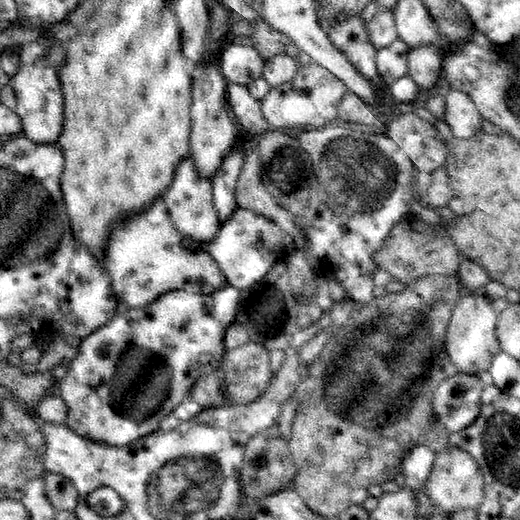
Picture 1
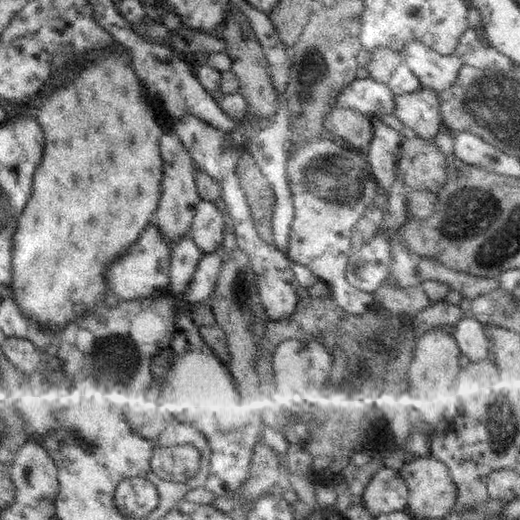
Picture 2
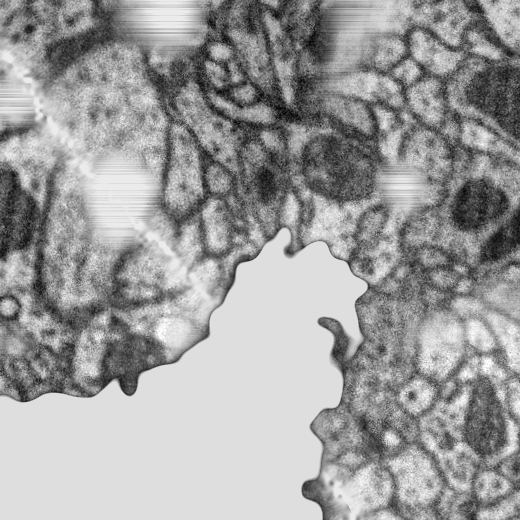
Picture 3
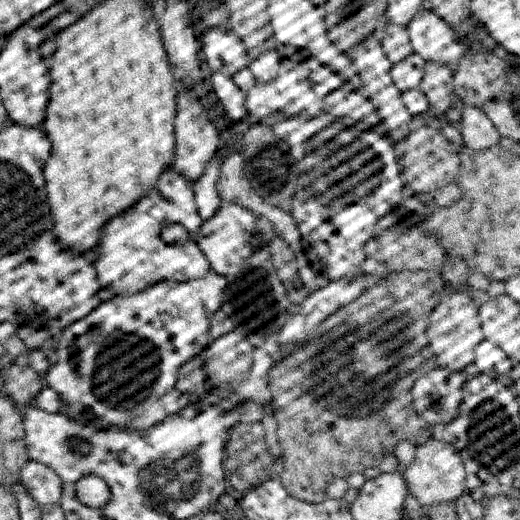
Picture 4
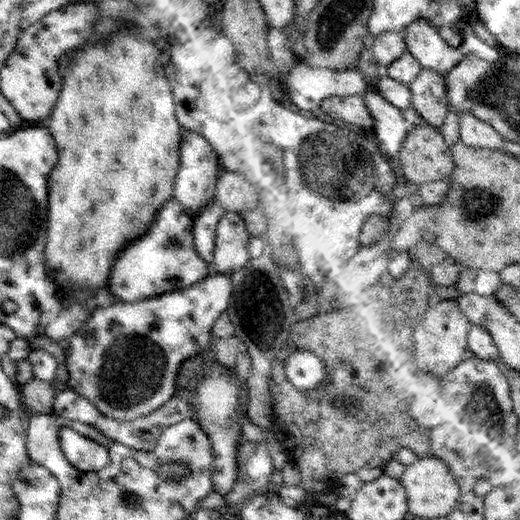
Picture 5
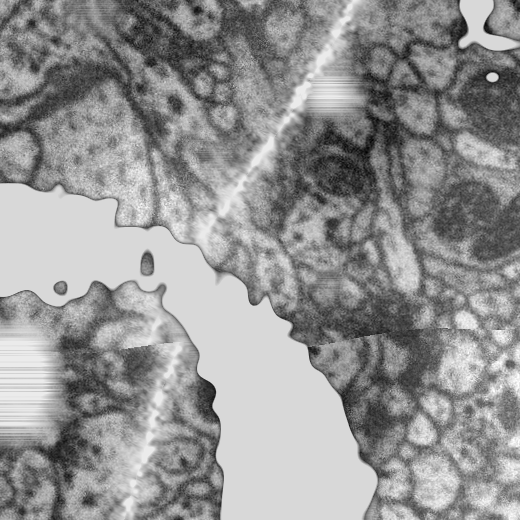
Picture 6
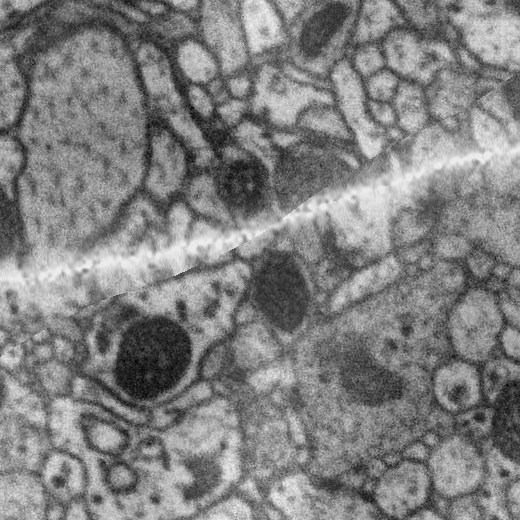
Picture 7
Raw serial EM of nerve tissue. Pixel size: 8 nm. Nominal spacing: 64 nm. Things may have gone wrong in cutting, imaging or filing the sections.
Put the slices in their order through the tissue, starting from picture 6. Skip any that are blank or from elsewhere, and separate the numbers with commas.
6, 2, 3, 5, 7, 4, 1

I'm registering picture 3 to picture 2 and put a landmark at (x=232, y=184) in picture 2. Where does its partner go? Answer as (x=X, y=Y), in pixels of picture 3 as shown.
(x=238, y=176)

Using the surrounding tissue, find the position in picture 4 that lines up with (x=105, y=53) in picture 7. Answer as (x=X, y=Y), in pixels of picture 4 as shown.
(x=131, y=42)

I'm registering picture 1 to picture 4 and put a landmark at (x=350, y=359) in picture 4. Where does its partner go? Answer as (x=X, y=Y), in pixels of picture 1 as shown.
(x=365, y=369)

